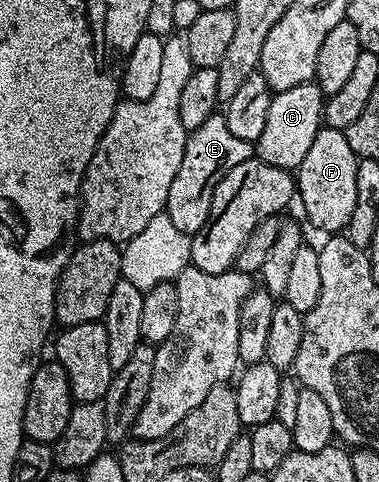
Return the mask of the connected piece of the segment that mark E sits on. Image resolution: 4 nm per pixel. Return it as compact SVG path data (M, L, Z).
M216 113L204 121L196 131L190 132L185 145L185 157L181 157L181 165L177 169L177 177L173 177L173 185L169 185L169 197L165 213L177 229L186 235L196 235L205 225L209 217L209 205L213 205L213 193L217 185L229 173L229 169L241 165L241 161L252 158L253 144L241 141L225 125L222 113Z

